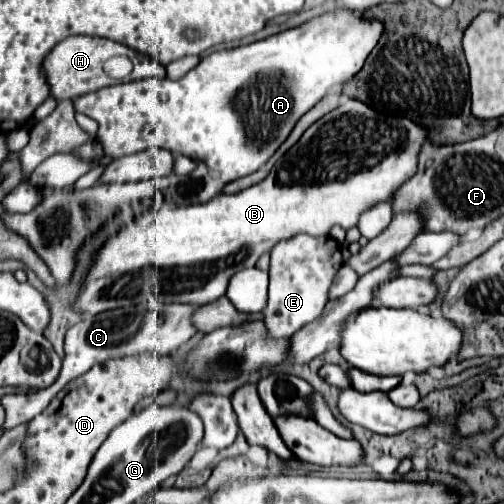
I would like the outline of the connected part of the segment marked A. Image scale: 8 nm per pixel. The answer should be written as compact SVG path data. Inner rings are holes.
M333 9L333 11L327 11L319 17L313 17L311 21L299 25L299 27L293 27L293 29L287 29L287 31L281 31L277 35L271 35L263 41L257 41L257 43L251 43L251 45L243 45L243 47L237 47L237 49L225 49L225 51L215 51L207 57L203 57L199 61L197 67L193 67L185 77L177 79L177 81L171 81L171 79L157 79L157 77L149 77L149 79L141 79L141 81L131 81L131 83L117 83L113 87L105 87L105 89L99 89L95 93L87 93L87 95L81 95L79 99L75 99L75 109L79 113L85 113L89 115L91 119L95 119L99 123L99 131L97 131L97 139L103 143L103 149L105 149L105 155L109 157L121 157L121 155L131 155L135 151L143 151L147 147L163 147L163 149L169 149L171 153L181 153L181 155L187 155L187 157L193 157L197 161L197 169L183 177L183 179L171 179L171 203L175 205L193 205L193 203L201 203L201 201L209 201L213 199L213 195L221 195L221 189L229 183L229 181L235 181L239 177L245 177L249 173L255 173L261 165L265 165L269 161L269 157L281 147L281 143L289 137L289 133L293 131L295 123L311 109L315 107L323 97L325 93L333 87L333 85L345 85L347 81L351 81L351 77L361 71L367 55L373 51L373 47L377 45L379 37L383 33L383 25L381 21L377 19L365 19L361 13L353 13L349 9Z

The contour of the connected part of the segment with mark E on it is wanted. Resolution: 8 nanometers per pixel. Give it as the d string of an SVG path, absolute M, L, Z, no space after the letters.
M295 235L291 239L285 239L277 243L271 251L271 269L269 269L269 303L263 311L263 321L267 325L267 333L271 337L291 337L307 325L309 321L315 321L321 313L323 307L329 301L329 287L337 275L337 271L343 265L343 255L341 247L333 237L311 237L311 235Z

